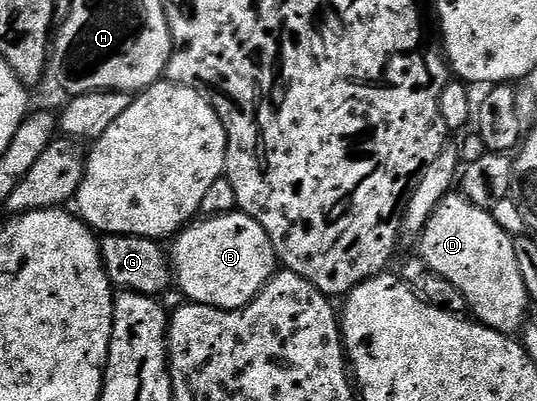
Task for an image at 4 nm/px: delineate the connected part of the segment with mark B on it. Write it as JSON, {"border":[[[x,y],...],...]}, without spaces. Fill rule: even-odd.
{"border":[[[241,212],[195,221],[173,239],[172,245],[172,278],[176,286],[190,297],[187,299],[191,303],[215,306],[217,310],[241,310],[243,306],[247,306],[270,283],[280,266],[272,240],[268,240],[268,232],[264,232],[264,228],[256,224],[252,216]]]}

